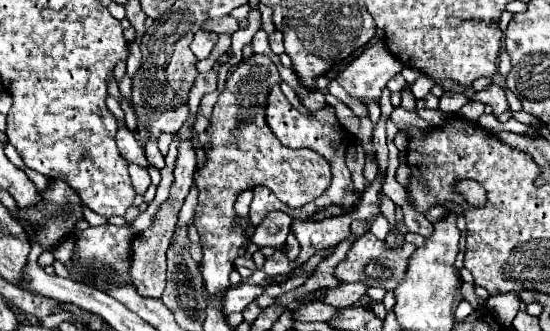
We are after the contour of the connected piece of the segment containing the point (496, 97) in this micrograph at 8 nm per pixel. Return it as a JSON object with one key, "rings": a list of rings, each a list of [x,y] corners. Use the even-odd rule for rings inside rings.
{"rings":[[[489,84],[485,90],[473,94],[469,100],[477,100],[477,102],[483,102],[483,104],[489,104],[493,108],[493,114],[495,116],[501,116],[503,112],[509,110],[507,100],[505,100],[505,92],[497,84]]]}

